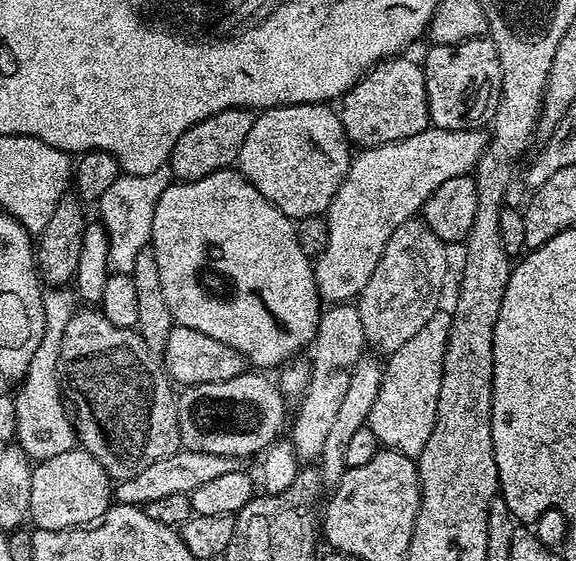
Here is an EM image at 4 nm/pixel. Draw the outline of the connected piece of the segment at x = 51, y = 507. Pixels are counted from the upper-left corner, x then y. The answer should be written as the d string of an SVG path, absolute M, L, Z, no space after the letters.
M76 446L33 465L29 519L34 522L35 529L64 530L90 524L107 512L111 503L112 481L109 474L100 462L96 462L96 458L92 458L92 454L81 447Z

